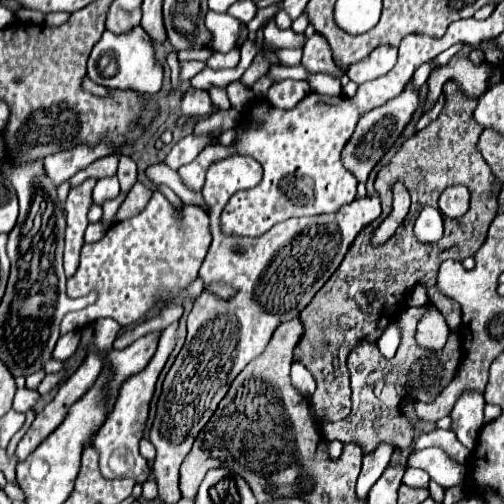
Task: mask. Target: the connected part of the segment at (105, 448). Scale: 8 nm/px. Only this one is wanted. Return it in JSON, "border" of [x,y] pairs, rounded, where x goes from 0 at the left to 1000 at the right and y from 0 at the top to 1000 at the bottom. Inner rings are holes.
{"border":[[[345,637],[341,645],[333,645],[325,653],[325,661],[317,669],[317,681],[313,681],[313,692],[310,692],[306,708],[298,712],[298,720],[278,740],[266,740],[262,748],[254,748],[254,756],[246,756],[246,764],[238,768],[238,780],[234,780],[234,792],[230,792],[230,812],[222,812],[210,839],[194,851],[194,859],[183,875],[187,887],[198,899],[198,935],[214,950],[262,946],[274,958],[286,958],[298,942],[294,915],[274,899],[274,879],[286,867],[286,851],[290,851],[290,835],[294,835],[294,815],[298,815],[298,796],[302,796],[302,784],[306,784],[310,752],[313,752],[329,712],[337,708],[345,685],[349,685],[349,657],[353,657],[353,637]]]}

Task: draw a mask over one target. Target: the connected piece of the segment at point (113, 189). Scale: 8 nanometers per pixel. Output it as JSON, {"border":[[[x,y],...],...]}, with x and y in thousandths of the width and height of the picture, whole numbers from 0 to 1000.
{"border":[[[206,351],[206,355],[194,355],[194,363],[187,371],[187,399],[202,407],[210,395],[230,391],[234,383],[238,383],[234,355],[230,351]]]}

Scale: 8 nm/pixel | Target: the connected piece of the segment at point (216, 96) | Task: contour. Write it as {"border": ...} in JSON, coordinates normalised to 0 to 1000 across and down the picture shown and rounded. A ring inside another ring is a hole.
{"border":[[[421,173],[421,177],[417,177],[421,204],[425,204],[433,216],[440,216],[440,220],[456,216],[456,204],[452,204],[452,192],[448,192],[448,181],[444,181],[444,177],[433,177],[433,185],[429,185],[429,177],[433,177],[433,173]]]}

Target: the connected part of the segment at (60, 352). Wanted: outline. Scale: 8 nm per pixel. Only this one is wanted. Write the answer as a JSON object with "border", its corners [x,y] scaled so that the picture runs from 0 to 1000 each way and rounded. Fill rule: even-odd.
{"border":[[[141,657],[121,667],[111,681],[103,710],[131,716],[151,698],[157,679],[159,661],[155,657]]]}

